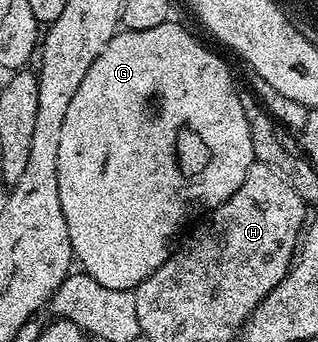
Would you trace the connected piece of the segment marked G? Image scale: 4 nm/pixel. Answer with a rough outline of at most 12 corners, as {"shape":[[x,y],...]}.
{"shape":[[121,30],[58,144],[83,274],[135,292],[254,162],[228,67]]}

